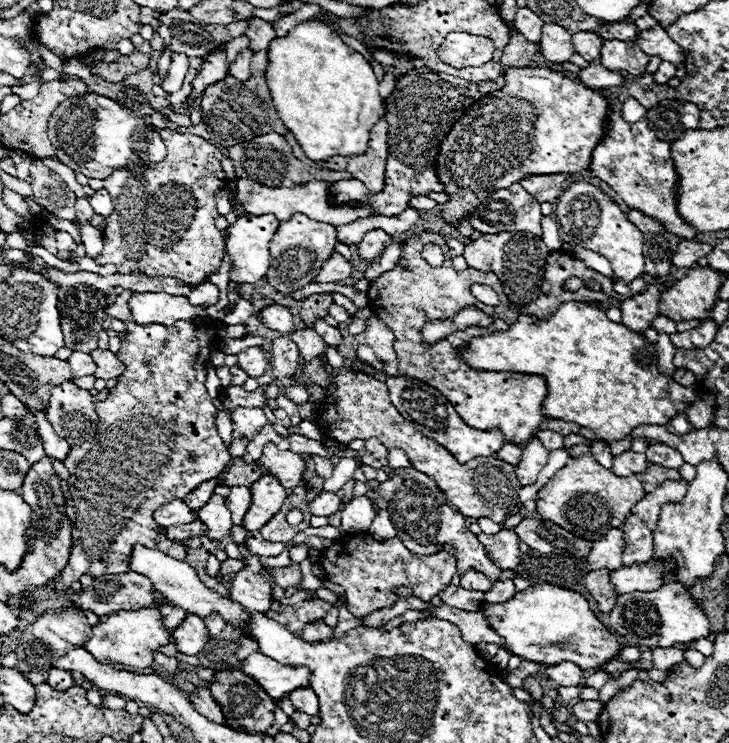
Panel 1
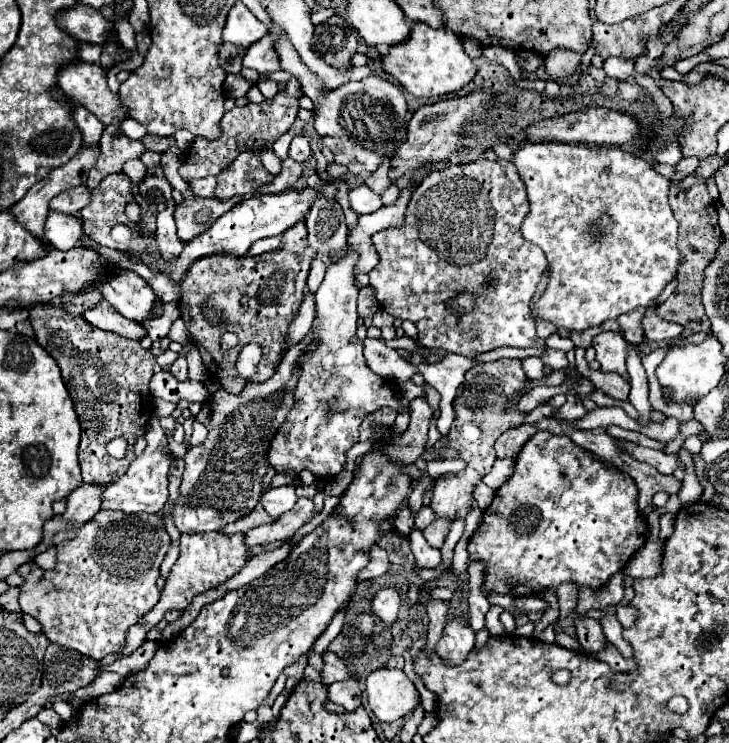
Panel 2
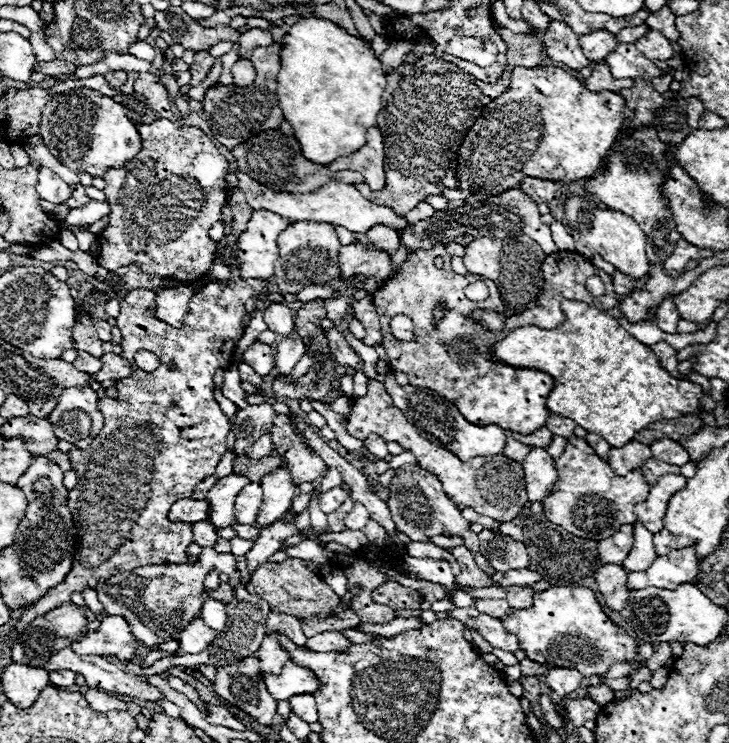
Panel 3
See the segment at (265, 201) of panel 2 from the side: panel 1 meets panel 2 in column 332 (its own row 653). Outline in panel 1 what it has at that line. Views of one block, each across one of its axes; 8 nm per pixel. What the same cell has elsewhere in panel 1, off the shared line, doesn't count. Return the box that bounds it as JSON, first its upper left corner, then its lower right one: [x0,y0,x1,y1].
[172,614,210,656]

